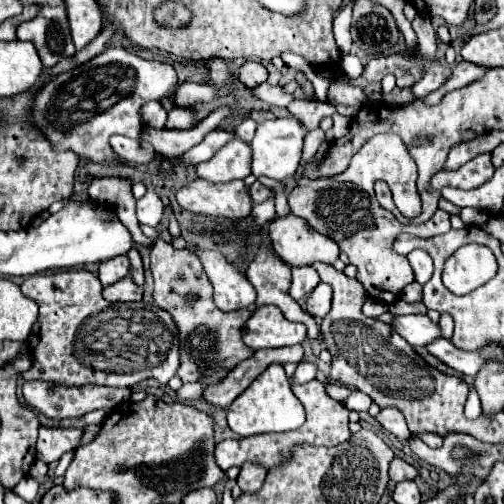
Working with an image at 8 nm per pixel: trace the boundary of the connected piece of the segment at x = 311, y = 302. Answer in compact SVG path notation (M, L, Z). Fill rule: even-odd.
M319 283L313 293L307 297L307 313L315 319L323 319L331 309L331 287L325 283Z

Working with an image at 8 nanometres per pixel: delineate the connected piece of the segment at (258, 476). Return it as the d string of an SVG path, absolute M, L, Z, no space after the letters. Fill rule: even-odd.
M245 463L237 477L237 485L241 487L241 491L257 491L261 489L265 477L267 477L267 469L261 469L261 465Z

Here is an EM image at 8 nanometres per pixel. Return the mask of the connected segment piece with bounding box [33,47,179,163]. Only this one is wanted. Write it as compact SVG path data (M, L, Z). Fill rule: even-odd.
M107 47L91 61L53 77L35 97L33 121L57 151L73 151L95 163L117 161L119 157L111 149L109 137L125 135L139 139L143 129L139 109L149 101L163 101L175 91L177 83L177 73L171 65L145 61L123 47Z

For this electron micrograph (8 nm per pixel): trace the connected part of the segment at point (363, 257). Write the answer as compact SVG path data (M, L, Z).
M393 133L375 135L367 143L359 153L353 155L345 173L329 179L305 181L303 185L295 187L289 193L289 207L293 215L303 217L315 231L327 233L339 245L339 249L349 255L351 265L357 267L357 281L365 287L369 297L391 305L401 297L405 285L413 281L413 269L403 255L393 251L393 241L401 233L409 233L419 239L431 239L435 235L447 233L452 227L450 215L441 209L423 225L403 225L391 211L383 209L375 199L375 181L383 179L387 183L403 183L403 177L417 177L417 165L401 137Z

